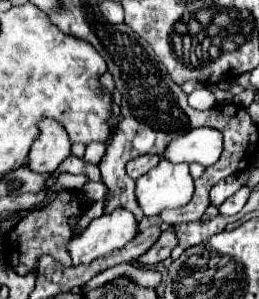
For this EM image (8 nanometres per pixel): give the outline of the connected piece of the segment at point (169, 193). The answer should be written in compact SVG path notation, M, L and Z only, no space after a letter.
M161 159L153 171L135 181L135 197L139 207L147 217L159 215L163 209L185 207L193 197L193 177L189 175L189 165L173 165Z

